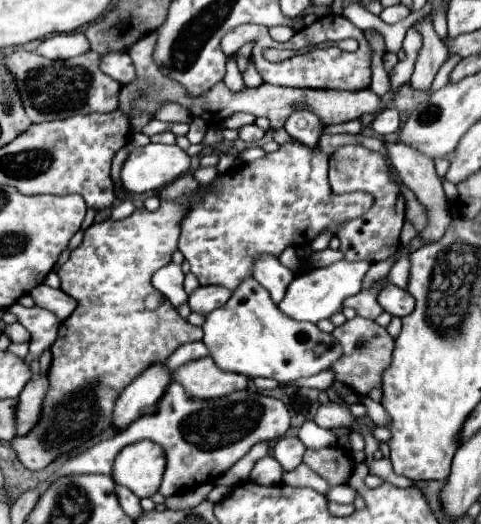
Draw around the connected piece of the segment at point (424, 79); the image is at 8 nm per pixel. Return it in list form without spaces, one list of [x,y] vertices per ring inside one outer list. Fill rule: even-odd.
[[[428,16],[417,19],[413,23],[413,29],[415,27],[423,35],[423,47],[419,51],[419,57],[417,57],[417,63],[415,63],[415,71],[413,71],[413,77],[411,77],[409,85],[419,89],[419,91],[423,91],[423,89],[431,87],[431,83],[435,79],[435,73],[445,63],[447,47],[437,37],[437,33],[435,33],[433,24],[428,19]]]

